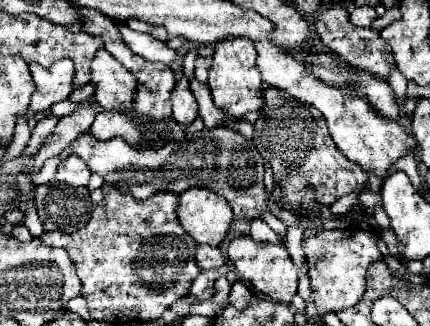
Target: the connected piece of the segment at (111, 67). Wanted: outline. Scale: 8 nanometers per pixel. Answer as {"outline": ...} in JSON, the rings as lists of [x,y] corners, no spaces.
{"outline":[[[101,49],[91,65],[91,81],[97,85],[95,101],[103,111],[131,111],[137,79],[115,57]]]}

